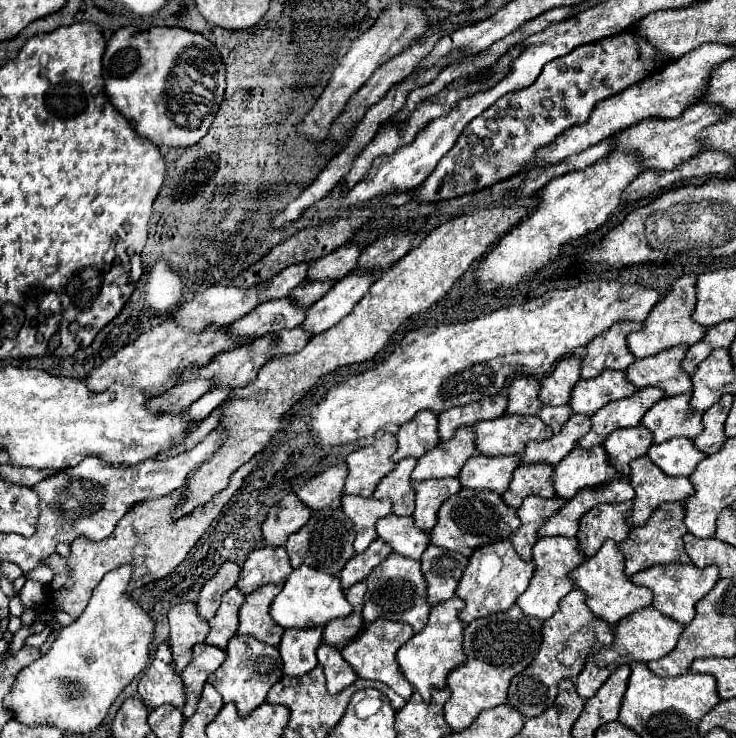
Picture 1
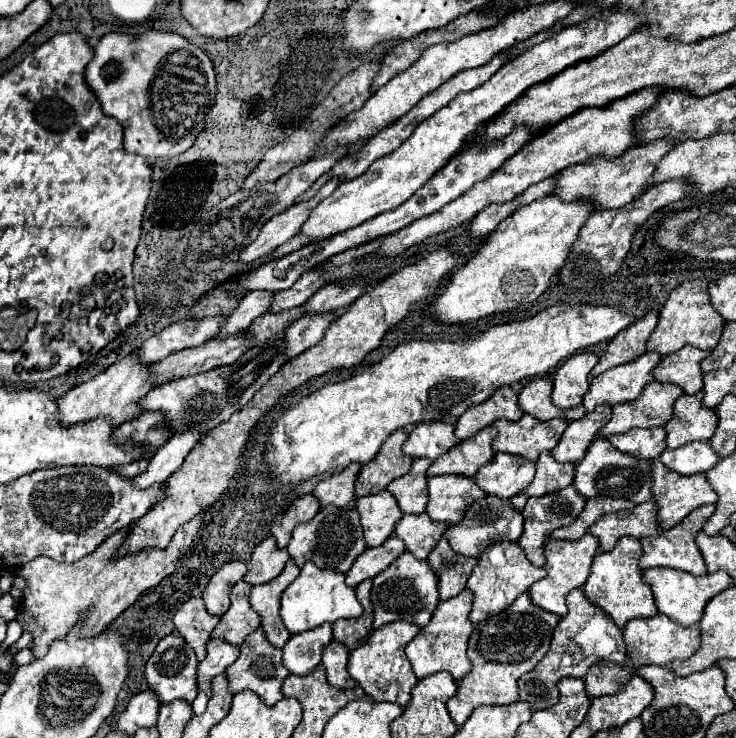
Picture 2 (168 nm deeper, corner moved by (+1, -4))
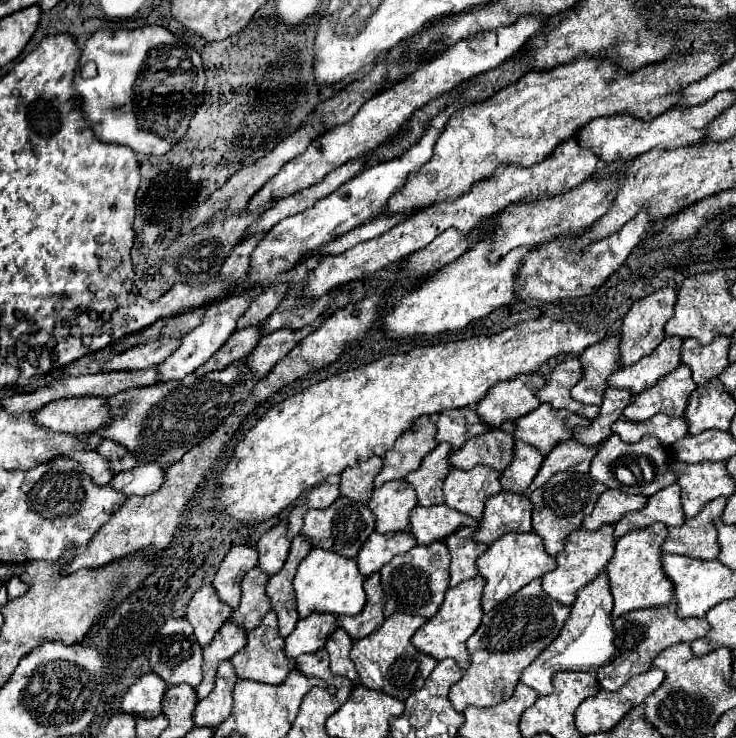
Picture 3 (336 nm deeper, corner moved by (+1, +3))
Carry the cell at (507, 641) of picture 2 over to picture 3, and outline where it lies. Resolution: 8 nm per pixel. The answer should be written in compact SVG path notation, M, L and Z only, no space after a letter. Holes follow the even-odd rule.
M533 579L507 601L485 613L479 629L467 639L467 649L477 651L471 655L471 665L463 679L451 687L449 699L453 707L465 711L469 705L495 707L497 703L507 701L519 683L521 671L529 667L533 659L561 633L569 613L571 607L553 601L541 589L541 579Z

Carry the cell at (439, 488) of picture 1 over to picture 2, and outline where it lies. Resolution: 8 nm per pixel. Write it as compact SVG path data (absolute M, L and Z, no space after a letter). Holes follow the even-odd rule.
M433 476L429 478L427 486L429 502L425 512L431 520L445 524L457 524L463 518L465 508L477 498L485 496L473 478L465 476Z

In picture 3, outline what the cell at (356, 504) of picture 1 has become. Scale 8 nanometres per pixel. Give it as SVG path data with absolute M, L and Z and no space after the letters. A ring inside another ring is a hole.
M389 481L375 489L369 501L369 509L375 515L379 533L405 531L409 527L411 509L417 507L417 495L407 481Z

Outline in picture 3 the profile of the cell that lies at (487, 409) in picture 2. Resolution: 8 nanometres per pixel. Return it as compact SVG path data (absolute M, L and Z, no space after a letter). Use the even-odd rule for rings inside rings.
M527 373L513 381L497 383L477 405L477 413L493 427L501 427L503 421L515 421L541 405L537 391L543 389L545 383L547 379L539 373Z

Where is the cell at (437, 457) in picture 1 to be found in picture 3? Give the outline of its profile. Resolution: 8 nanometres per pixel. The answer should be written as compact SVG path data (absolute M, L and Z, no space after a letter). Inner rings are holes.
M505 421L499 429L487 431L469 439L463 449L451 455L451 463L457 469L473 469L477 465L487 465L497 471L505 471L513 461L515 447L515 423Z

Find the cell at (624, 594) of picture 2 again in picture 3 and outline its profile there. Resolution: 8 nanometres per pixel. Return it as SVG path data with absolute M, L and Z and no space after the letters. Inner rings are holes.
M655 523L651 527L631 531L617 541L615 555L607 563L605 571L611 581L611 593L615 599L615 607L611 617L617 619L619 615L635 609L645 609L649 605L665 605L673 599L673 583L665 577L661 569L661 543L667 537L667 527L663 523Z

